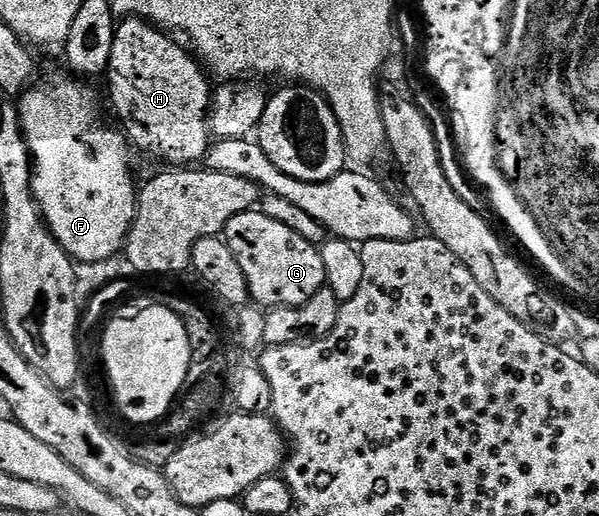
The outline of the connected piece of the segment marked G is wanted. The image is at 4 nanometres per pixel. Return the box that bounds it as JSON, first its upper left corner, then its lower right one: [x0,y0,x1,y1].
[224,209,326,308]

